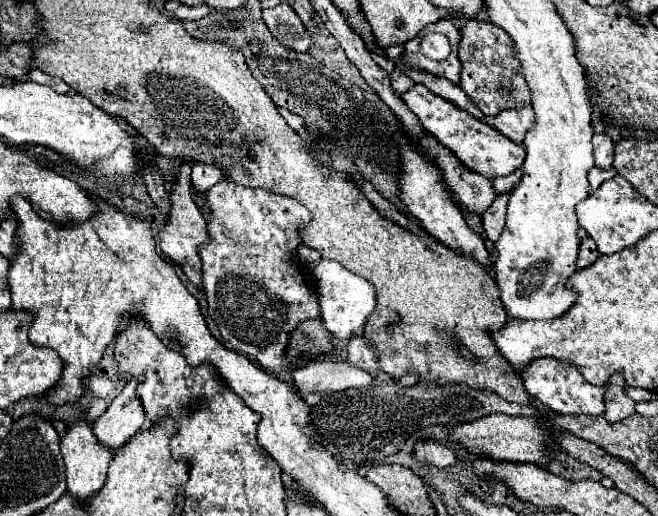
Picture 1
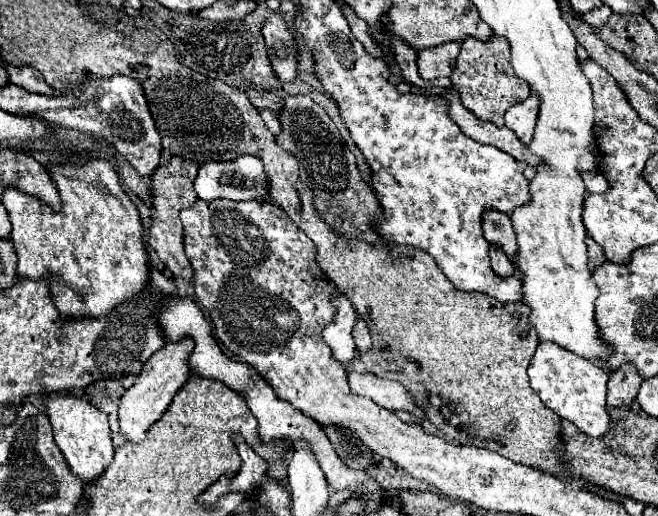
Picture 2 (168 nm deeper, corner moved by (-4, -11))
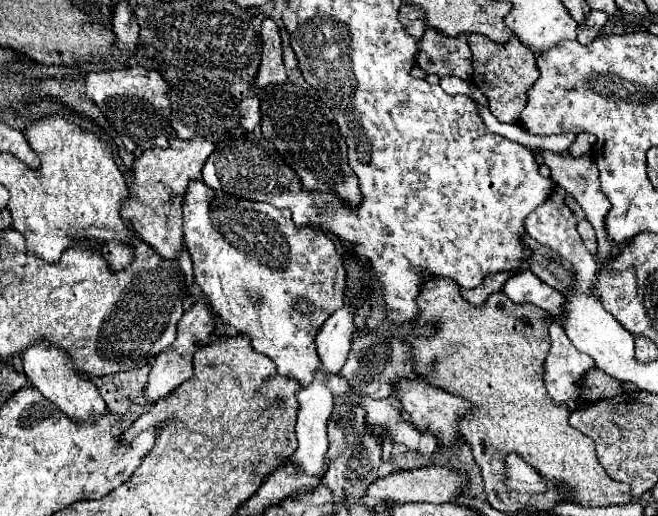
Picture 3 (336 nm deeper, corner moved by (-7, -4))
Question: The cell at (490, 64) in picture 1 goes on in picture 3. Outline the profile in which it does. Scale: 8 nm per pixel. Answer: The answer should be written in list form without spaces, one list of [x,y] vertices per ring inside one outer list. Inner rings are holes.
[[[469,34],[469,48],[473,52],[473,84],[487,96],[489,110],[499,122],[517,122],[519,114],[527,106],[527,90],[539,78],[539,68],[535,64],[535,54],[519,42],[519,38],[511,38],[505,44],[495,44],[483,34]]]

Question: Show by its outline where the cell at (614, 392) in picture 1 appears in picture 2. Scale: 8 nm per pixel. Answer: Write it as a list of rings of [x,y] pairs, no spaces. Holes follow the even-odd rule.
[[[622,365],[610,373],[608,379],[608,405],[610,407],[632,407],[642,379],[632,365]]]

